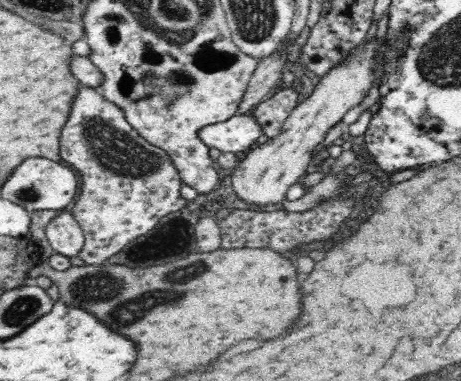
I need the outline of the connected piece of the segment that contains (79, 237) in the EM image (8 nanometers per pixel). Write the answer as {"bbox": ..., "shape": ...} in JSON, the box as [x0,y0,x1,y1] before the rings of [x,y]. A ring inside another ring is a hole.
{"bbox":[46,210,85,258],"shape":[[[68,210],[47,225],[46,235],[54,253],[69,258],[80,256],[80,250],[85,246],[83,229]]]}

